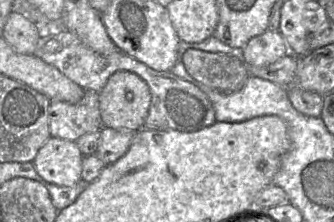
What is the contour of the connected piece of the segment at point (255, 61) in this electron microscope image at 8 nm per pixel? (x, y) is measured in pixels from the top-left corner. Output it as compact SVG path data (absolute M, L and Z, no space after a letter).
M266 30L252 37L241 50L246 65L263 66L290 54L289 47L280 31Z

